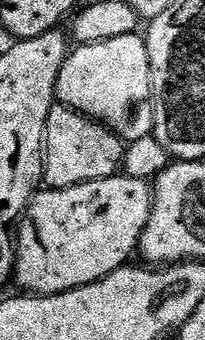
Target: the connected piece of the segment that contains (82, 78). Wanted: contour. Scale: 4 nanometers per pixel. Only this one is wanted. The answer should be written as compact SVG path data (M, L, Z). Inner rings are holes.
M135 34L75 47L60 70L56 100L98 121L124 142L151 135L154 130L154 101L145 39Z

